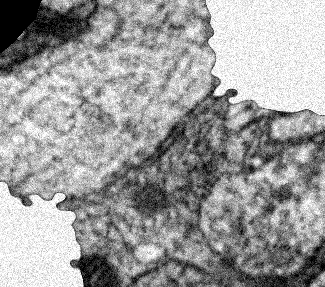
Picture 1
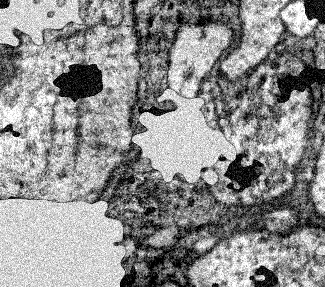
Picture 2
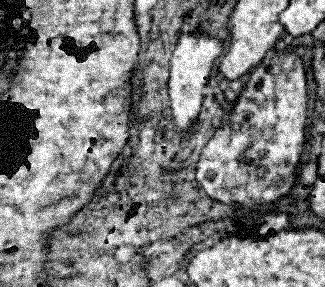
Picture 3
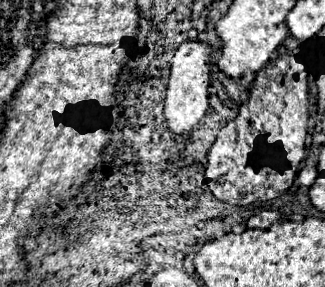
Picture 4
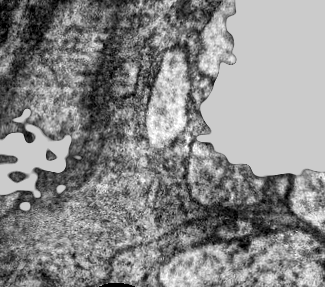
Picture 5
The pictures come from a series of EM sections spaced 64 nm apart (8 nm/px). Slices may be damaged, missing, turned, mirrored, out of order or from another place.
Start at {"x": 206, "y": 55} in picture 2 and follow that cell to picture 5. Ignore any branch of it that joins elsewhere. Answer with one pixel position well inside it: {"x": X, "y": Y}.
{"x": 167, "y": 116}

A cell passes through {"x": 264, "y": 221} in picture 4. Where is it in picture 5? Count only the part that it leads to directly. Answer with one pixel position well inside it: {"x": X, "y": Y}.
{"x": 238, "y": 230}

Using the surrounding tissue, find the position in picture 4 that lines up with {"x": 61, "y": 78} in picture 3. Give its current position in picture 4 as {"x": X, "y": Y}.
{"x": 64, "y": 81}

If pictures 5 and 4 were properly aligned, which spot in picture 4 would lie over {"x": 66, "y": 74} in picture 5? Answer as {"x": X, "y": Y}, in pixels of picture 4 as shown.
{"x": 79, "y": 81}

